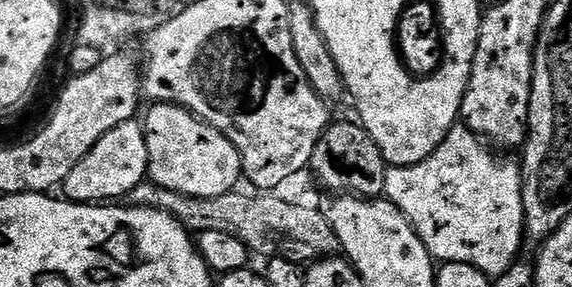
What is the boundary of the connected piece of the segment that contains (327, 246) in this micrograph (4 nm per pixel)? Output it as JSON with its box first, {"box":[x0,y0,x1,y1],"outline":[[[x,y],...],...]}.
{"box":[124,182,339,258],"outline":[[[143,182],[125,196],[124,204],[127,208],[155,208],[166,212],[180,221],[191,234],[208,230],[221,230],[224,234],[232,234],[232,238],[240,238],[240,242],[247,244],[254,254],[265,250],[266,240],[270,244],[278,244],[281,240],[294,240],[302,256],[334,258],[339,255],[336,230],[328,226],[328,218],[324,218],[321,207],[309,208],[306,204],[293,204],[290,200],[281,200],[278,194],[254,195],[258,196],[245,196],[242,190],[235,190],[220,194],[216,198],[196,198],[180,194],[176,190],[168,190],[153,182]]]}

